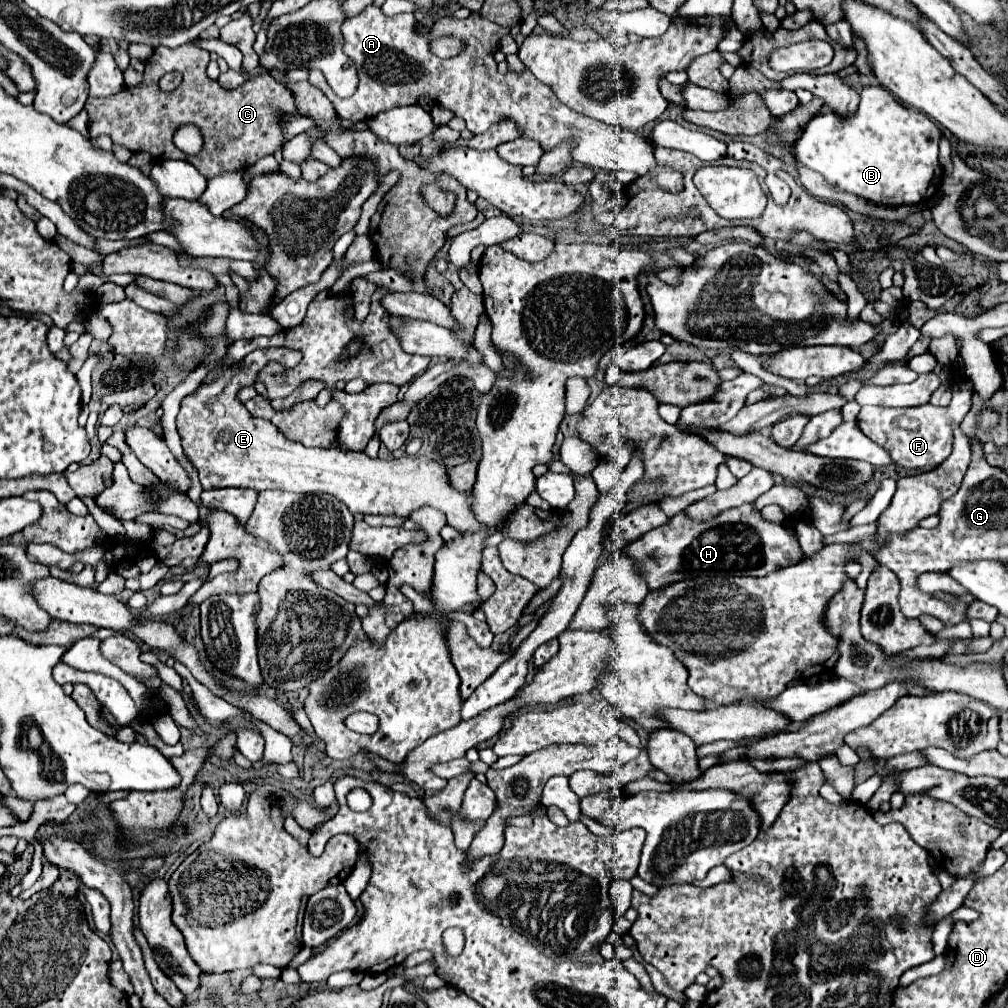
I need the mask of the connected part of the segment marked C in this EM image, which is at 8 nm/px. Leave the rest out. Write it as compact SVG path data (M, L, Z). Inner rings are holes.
M192 43L176 47L174 51L156 47L146 59L144 79L140 85L124 87L120 93L106 99L86 101L90 137L108 135L114 143L120 143L130 151L148 151L154 159L184 159L206 179L220 171L234 171L244 163L256 163L280 149L282 129L278 129L278 117L282 113L296 113L294 95L286 87L278 85L266 69L262 75L248 79L238 89L224 91L206 75L208 61L208 51L198 49ZM170 71L180 71L184 79L178 89L166 93L160 91L158 81ZM184 123L194 123L204 133L204 147L198 155L186 155L172 143L172 133Z

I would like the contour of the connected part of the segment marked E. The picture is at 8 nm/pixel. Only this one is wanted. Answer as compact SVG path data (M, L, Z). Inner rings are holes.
M288 348L258 349L245 358L245 363L222 371L218 381L202 385L192 395L182 399L176 427L182 437L184 455L198 471L198 479L204 489L250 487L256 491L282 489L302 495L328 493L346 503L352 513L362 515L374 513L408 517L422 505L434 505L446 513L448 525L454 529L462 533L466 529L478 529L478 523L470 513L470 493L450 489L450 483L446 481L446 467L438 465L438 461L424 457L380 461L358 451L344 453L338 449L310 449L294 441L286 441L268 421L250 417L244 403L236 397L238 391L254 385L258 373L270 361L284 365L284 369L293 369L302 357L301 351Z

